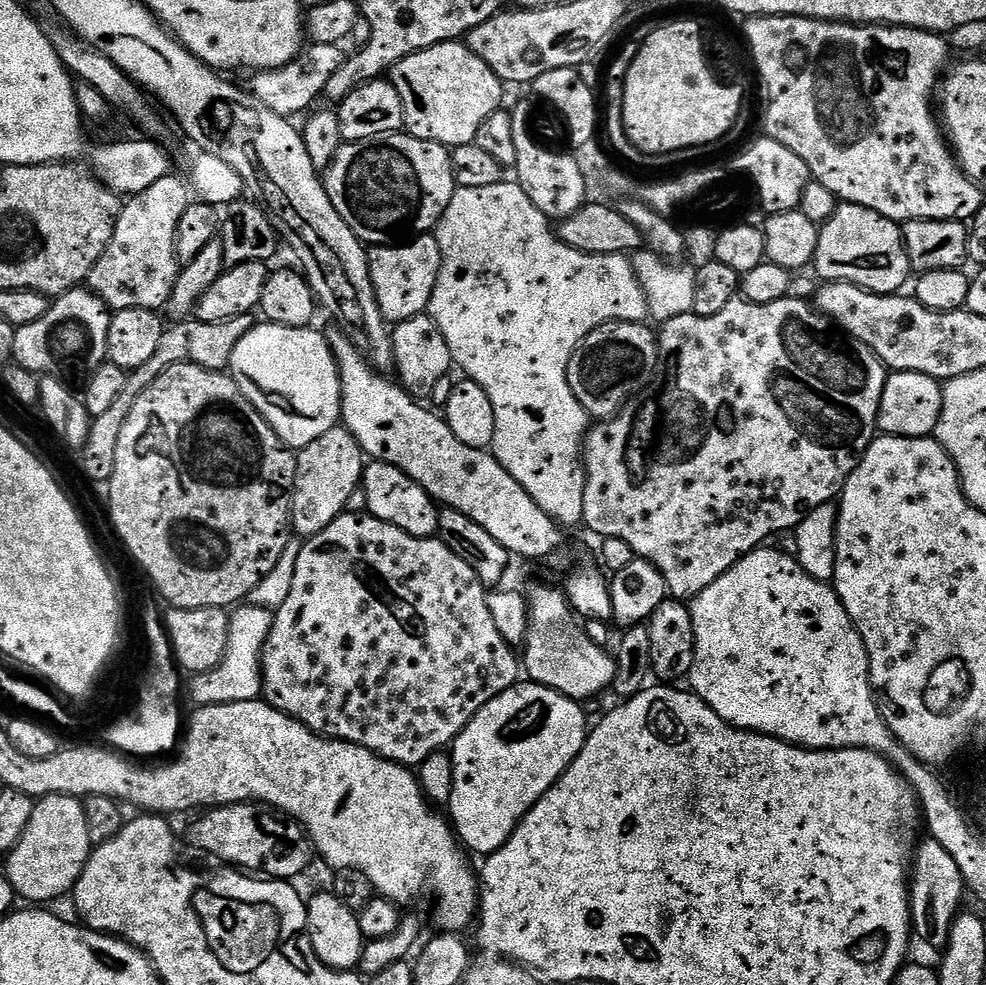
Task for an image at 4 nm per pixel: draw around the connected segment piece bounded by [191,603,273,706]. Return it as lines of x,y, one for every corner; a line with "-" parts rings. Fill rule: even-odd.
250,603
237,607
231,613
226,654
222,662
218,662
218,666
208,672
201,672
191,677
193,705
229,704
261,699
264,679
260,673
260,659
264,653
266,638
272,629
272,617
273,613
269,609
259,608

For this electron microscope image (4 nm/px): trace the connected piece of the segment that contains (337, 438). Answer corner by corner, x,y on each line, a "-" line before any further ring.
343,426
331,428
310,446
299,449
296,456
296,481
292,487
291,527
300,538
317,536
330,522
343,516
352,495
357,495
364,479
366,457
355,438

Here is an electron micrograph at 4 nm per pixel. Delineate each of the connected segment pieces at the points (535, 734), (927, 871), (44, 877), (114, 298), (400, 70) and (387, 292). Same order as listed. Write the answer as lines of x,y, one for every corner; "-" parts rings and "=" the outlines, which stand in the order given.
520,682
486,702
452,741
454,794
446,812
469,853
477,852
480,858
487,858
499,850
525,814
572,765
590,731
580,708
583,707
577,701
553,688
=
921,839
914,852
908,894
915,935
920,935
932,948
947,948
950,930
962,911
960,903
963,902
964,896
966,897
966,885
962,878
962,870
958,870
958,862
954,862
954,858
950,858
950,854
942,850
937,840
=
42,796
35,801
26,834
22,834
18,846
7,853
6,875
21,901
33,900
36,903
33,905
44,906
47,900
56,900
67,892
69,895
75,889
93,847
90,830
86,826
86,810
79,799
74,796
=
175,174
158,178
154,186
146,186
121,207
114,234
86,281
112,312
131,308
160,310
167,305
182,267
176,254
178,222
182,222
190,203
189,185
180,180
=
464,42
430,46
402,58
393,66
390,82
402,98
403,131
419,140
443,144
449,150
475,141
482,122
501,111
506,91
498,74
=
432,234
417,236
402,244
376,246
368,252
368,269
378,310
382,310
382,318
389,325
395,326
427,313
440,273
440,247

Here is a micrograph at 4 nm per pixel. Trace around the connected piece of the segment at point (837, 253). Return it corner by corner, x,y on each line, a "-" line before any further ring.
841,203
825,224
819,225
820,237
816,247
814,269
824,282
853,284
880,296
899,293
913,275
912,263
906,254
901,225
887,220
866,206

